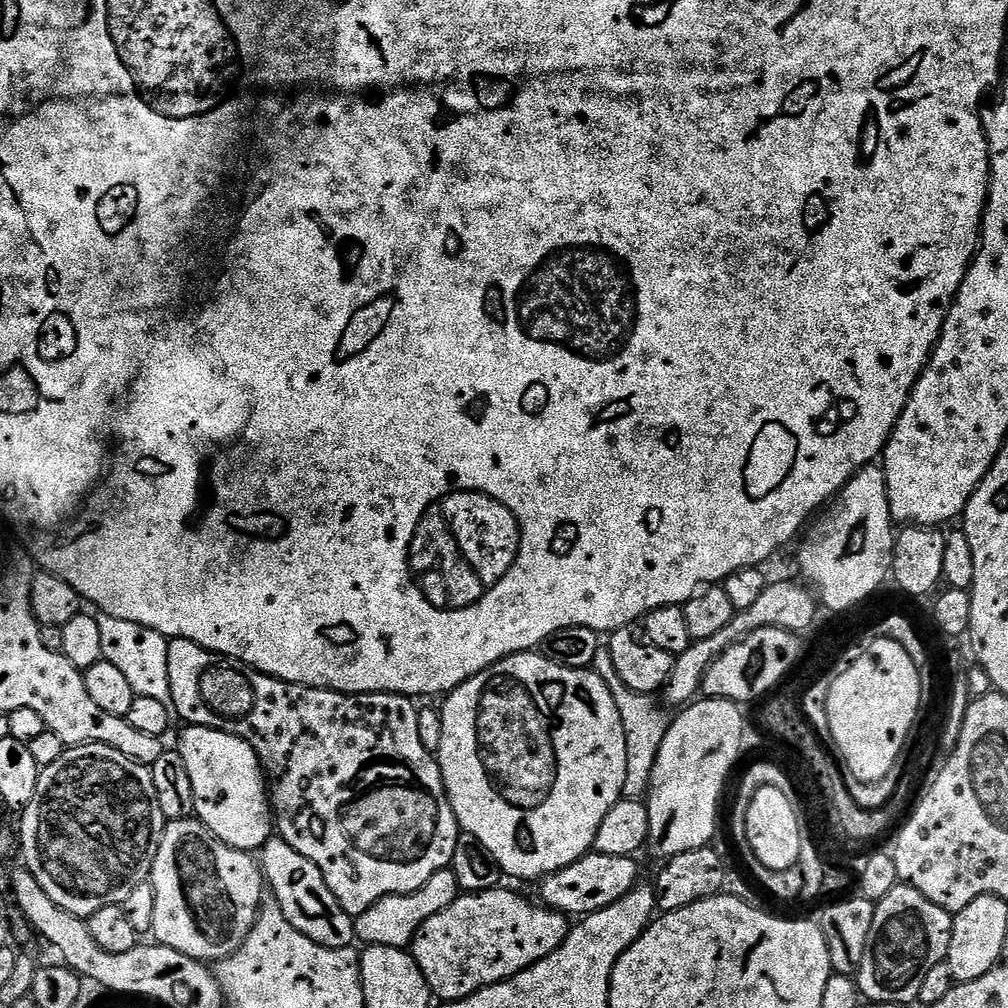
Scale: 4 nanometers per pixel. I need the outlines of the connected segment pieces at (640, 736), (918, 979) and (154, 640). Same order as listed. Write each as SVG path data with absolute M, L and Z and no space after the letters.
M601 646L592 662L594 671L610 686L610 694L614 694L614 702L618 706L618 714L622 718L622 726L626 734L626 782L624 783L625 800L644 800L652 787L654 766L658 762L658 750L662 750L662 742L668 733L670 716L656 705L655 695L647 696L641 692L630 690L618 678L618 670L614 670L614 662L610 658L607 647Z
M894 885L893 889L876 904L874 926L870 926L870 942L866 942L866 954L862 954L860 972L854 977L860 986L861 997L865 1001L873 1000L876 1006L882 1006L886 1002L894 1002L897 1006L912 1003L915 1005L920 999L922 982L926 974L930 974L934 966L947 961L952 937L952 918L953 913L942 910L942 906L934 906L934 902L918 894L918 890L914 890L910 885Z
M103 614L96 616L100 641L102 641L102 654L110 666L115 666L125 678L130 681L130 690L134 690L136 696L142 698L155 698L157 702L171 705L170 676L168 662L169 637L164 636L158 630L150 630L150 626L142 626L138 622L126 622L126 618L114 618Z

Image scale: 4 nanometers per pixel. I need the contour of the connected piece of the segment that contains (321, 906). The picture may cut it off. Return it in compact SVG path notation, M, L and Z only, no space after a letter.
M269 838L264 847L259 849L258 863L264 873L267 891L271 899L282 910L286 922L294 926L306 938L318 942L327 948L350 948L356 940L356 921L338 906L338 898L326 886L326 878L322 878L322 870L310 862L310 858L302 858L294 846L285 840Z

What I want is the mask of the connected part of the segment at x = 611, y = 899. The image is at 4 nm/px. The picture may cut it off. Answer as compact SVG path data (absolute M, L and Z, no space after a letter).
M593 851L578 862L566 866L561 872L545 876L539 885L540 896L544 899L541 901L569 918L583 918L591 912L601 912L637 887L640 868L636 862L631 856L611 856Z

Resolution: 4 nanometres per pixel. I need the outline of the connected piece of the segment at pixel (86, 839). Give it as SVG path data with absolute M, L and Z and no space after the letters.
M77 744L69 747L62 754L62 758L58 758L58 762L46 766L38 778L38 790L34 790L34 798L30 798L28 805L22 809L21 816L24 817L20 820L18 848L19 851L20 848L24 851L23 867L27 868L30 874L34 874L34 878L38 878L38 886L42 886L42 890L46 890L50 898L54 898L56 907L81 918L92 916L94 910L102 910L102 906L124 905L126 898L130 898L130 893L151 877L154 858L158 854L158 846L162 842L166 823L162 810L158 806L158 794L154 794L151 767L134 762L126 758L126 754L118 754L118 750L101 744Z

